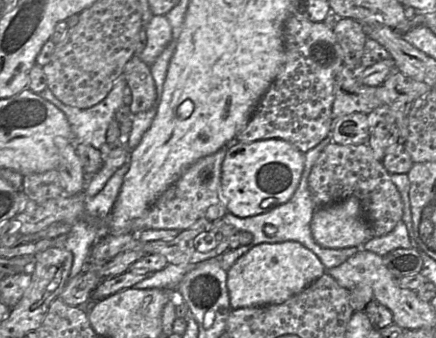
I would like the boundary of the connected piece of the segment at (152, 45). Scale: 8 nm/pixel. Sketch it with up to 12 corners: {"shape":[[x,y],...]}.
{"shape":[[153,16],[138,55],[148,67],[172,41],[165,16]]}

